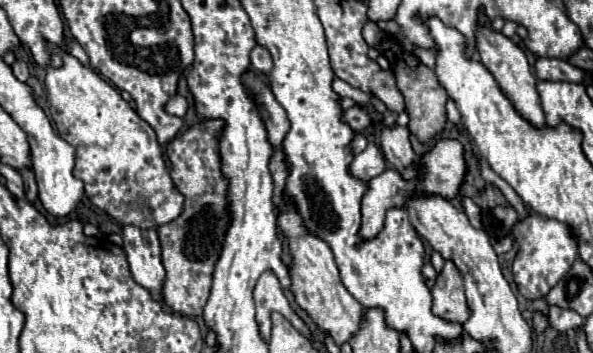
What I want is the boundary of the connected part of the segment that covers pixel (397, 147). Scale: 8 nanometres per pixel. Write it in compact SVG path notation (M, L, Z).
M382 126L382 144L380 144L386 160L404 176L404 178L414 178L414 162L418 160L418 156L414 154L412 146L410 146L410 140L408 140L408 128L402 128L402 126L394 126L392 130L390 128L384 128Z

